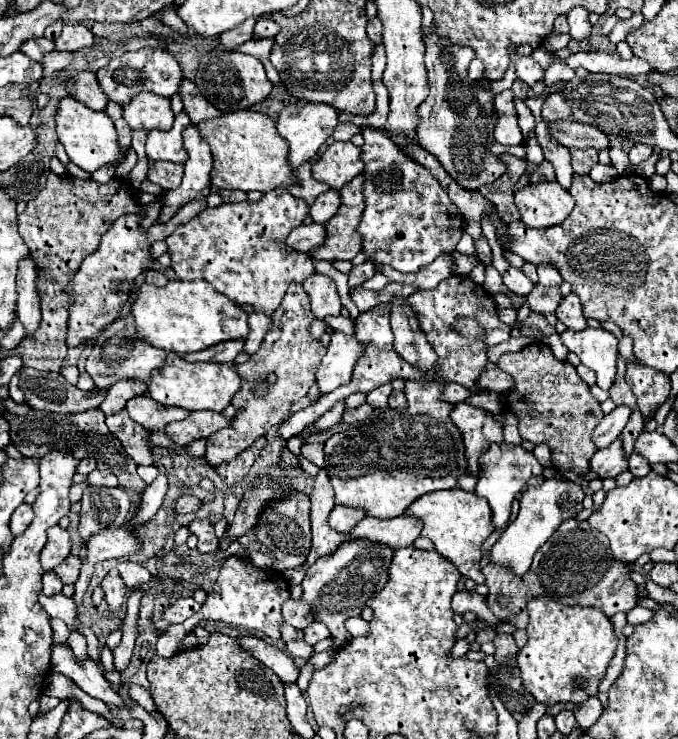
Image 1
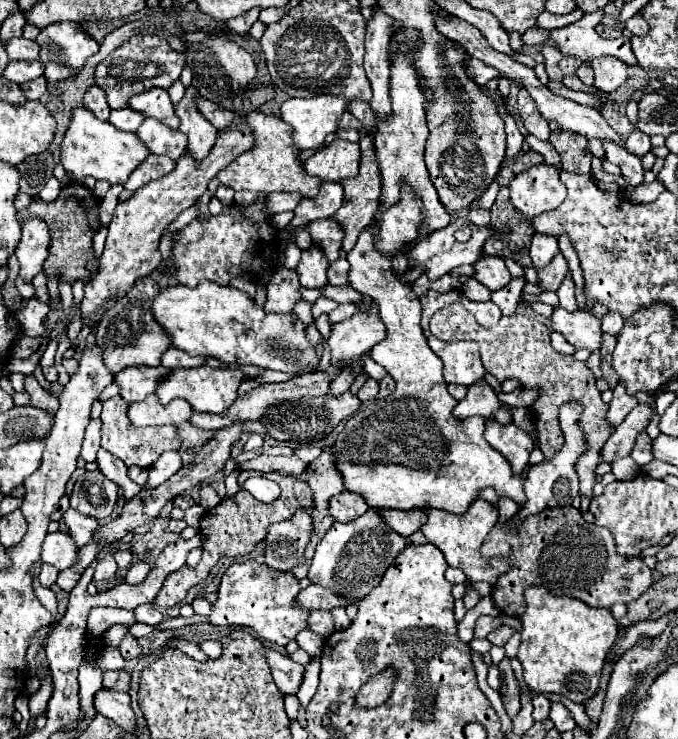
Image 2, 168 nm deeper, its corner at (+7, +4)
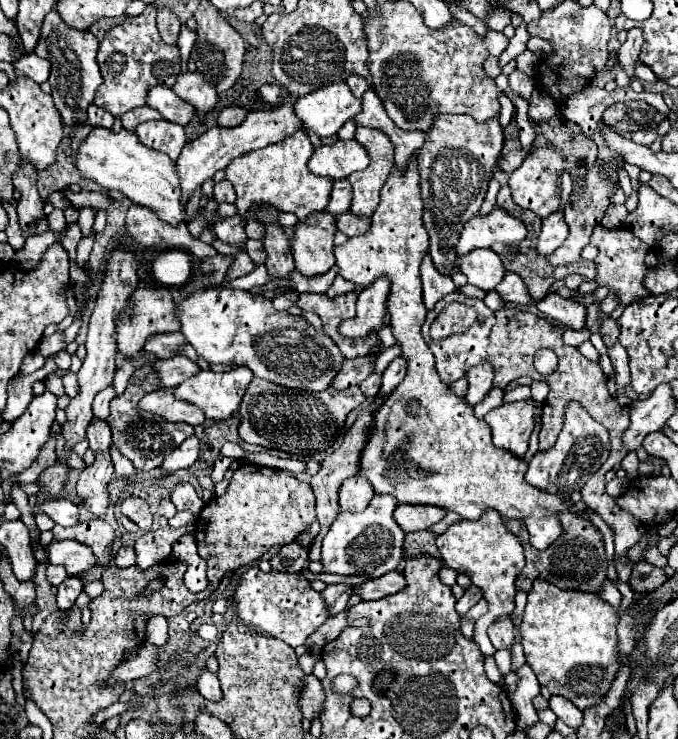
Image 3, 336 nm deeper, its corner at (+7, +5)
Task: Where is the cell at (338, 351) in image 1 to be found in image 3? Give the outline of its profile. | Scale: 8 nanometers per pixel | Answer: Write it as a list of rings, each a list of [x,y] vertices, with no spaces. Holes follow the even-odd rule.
[[[381,276],[371,286],[367,286],[361,294],[365,294],[365,302],[359,302],[357,316],[339,326],[339,332],[347,338],[365,338],[369,332],[379,332],[389,324],[387,312],[387,296],[389,296],[389,278]]]

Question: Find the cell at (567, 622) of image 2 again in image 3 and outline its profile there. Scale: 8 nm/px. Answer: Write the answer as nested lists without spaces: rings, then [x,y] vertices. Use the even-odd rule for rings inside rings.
[[[535,580],[521,624],[527,664],[551,694],[565,696],[579,710],[597,706],[621,668],[617,624],[619,612],[597,594],[561,590],[545,580]]]

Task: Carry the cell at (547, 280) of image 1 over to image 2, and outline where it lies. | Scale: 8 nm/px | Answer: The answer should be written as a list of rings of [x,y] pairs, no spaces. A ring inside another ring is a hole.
[[[535,235],[531,241],[531,261],[535,269],[541,269],[551,263],[551,259],[559,253],[557,239],[547,237],[547,235]]]

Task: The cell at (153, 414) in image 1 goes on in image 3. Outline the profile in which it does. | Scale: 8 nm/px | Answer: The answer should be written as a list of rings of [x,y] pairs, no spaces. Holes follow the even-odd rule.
[[[165,388],[165,390],[157,390],[153,394],[147,394],[141,402],[139,402],[141,410],[159,414],[171,422],[187,422],[191,426],[197,426],[201,422],[205,422],[205,414],[201,408],[189,404],[189,402],[181,402],[173,396],[173,388]]]

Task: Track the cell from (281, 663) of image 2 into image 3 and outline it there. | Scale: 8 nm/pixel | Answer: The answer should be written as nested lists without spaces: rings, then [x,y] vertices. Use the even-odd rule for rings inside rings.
[[[305,676],[305,690],[301,690],[301,712],[307,720],[315,720],[321,716],[325,702],[323,684],[313,676]]]

